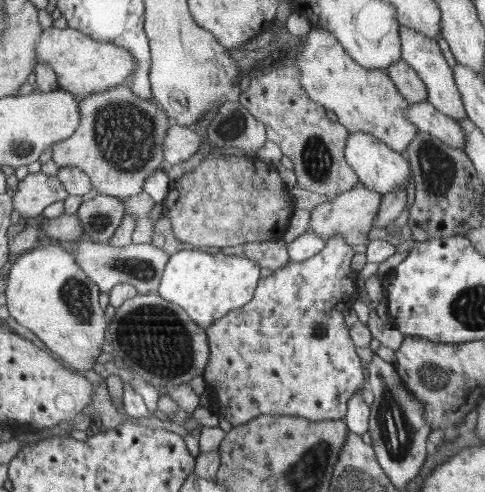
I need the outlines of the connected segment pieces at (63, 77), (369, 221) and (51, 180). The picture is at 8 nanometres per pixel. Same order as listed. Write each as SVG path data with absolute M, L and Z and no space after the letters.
M67 26L66 29L48 27L41 33L36 45L36 62L48 65L57 74L60 89L74 95L89 96L107 89L126 85L126 80L135 71L136 60L121 46L92 40L83 32Z
M360 185L354 190L333 196L331 201L312 210L311 230L319 234L321 238L325 238L327 242L333 236L343 236L354 248L365 248L371 243L367 234L370 234L369 230L375 226L375 217L381 209L381 195L381 192L375 192Z
M41 172L27 174L12 197L14 210L27 223L43 217L48 206L57 201L65 202L69 195L57 175L45 176Z

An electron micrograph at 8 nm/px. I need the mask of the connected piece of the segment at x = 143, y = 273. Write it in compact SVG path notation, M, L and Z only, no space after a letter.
M81 238L79 241L64 242L64 244L71 248L75 260L87 272L87 276L98 283L100 291L108 294L115 286L125 283L136 286L139 295L151 291L157 292L161 285L161 276L165 273L171 258L170 251L151 243L131 243L126 247L115 247L110 246L108 242L96 243L88 238Z

